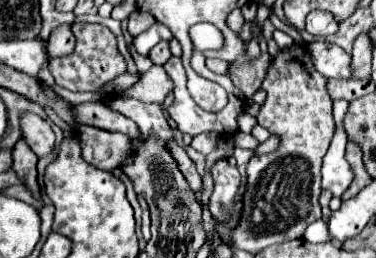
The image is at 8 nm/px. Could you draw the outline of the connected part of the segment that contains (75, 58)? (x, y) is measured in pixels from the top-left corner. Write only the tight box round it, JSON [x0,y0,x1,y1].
[49,22,127,92]

